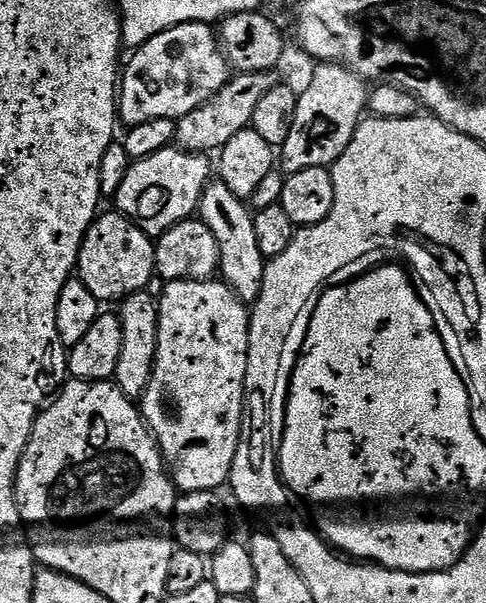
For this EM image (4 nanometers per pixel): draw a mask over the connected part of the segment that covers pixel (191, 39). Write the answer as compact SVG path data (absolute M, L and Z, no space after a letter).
M188 21L164 29L146 41L132 54L129 66L124 66L119 81L117 112L122 126L132 127L151 119L171 119L176 122L183 115L195 111L211 99L231 76L229 58L222 52L218 34L212 24Z

